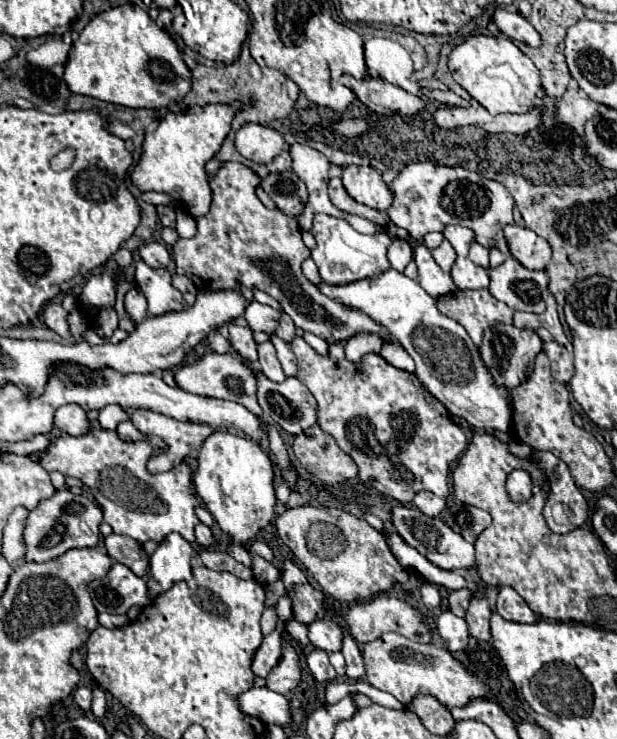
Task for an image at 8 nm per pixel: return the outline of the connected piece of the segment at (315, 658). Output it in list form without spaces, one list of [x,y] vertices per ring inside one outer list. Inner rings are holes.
[[[313,650],[307,656],[307,666],[309,666],[309,670],[317,682],[333,682],[337,676],[331,662],[329,662],[327,652],[323,652],[323,650]]]

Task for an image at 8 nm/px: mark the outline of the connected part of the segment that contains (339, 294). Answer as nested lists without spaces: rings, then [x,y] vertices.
[[[389,268],[375,278],[357,280],[341,286],[321,282],[317,284],[317,288],[327,298],[355,308],[387,328],[387,332],[399,344],[403,344],[403,348],[415,360],[415,376],[449,410],[449,414],[465,418],[479,430],[497,428],[505,434],[511,432],[511,390],[497,388],[493,384],[493,378],[483,366],[479,350],[473,346],[465,328],[441,314],[435,306],[435,298],[431,298],[415,280]]]

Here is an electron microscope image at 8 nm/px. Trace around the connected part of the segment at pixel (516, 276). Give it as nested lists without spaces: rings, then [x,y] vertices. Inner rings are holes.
[[[509,258],[499,268],[491,270],[489,292],[513,310],[541,314],[545,312],[545,296],[549,278],[545,272],[527,270],[515,258]]]

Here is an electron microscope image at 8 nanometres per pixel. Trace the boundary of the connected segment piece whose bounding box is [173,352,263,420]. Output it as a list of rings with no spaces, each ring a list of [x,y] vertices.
[[[207,352],[195,364],[187,364],[187,366],[177,368],[173,378],[175,378],[177,386],[187,390],[187,392],[193,392],[193,394],[199,394],[199,396],[211,396],[211,398],[237,402],[237,404],[245,406],[247,410],[251,410],[255,416],[259,416],[263,420],[263,412],[261,412],[261,408],[257,404],[257,396],[255,396],[255,374],[243,360],[239,360],[239,356]]]

